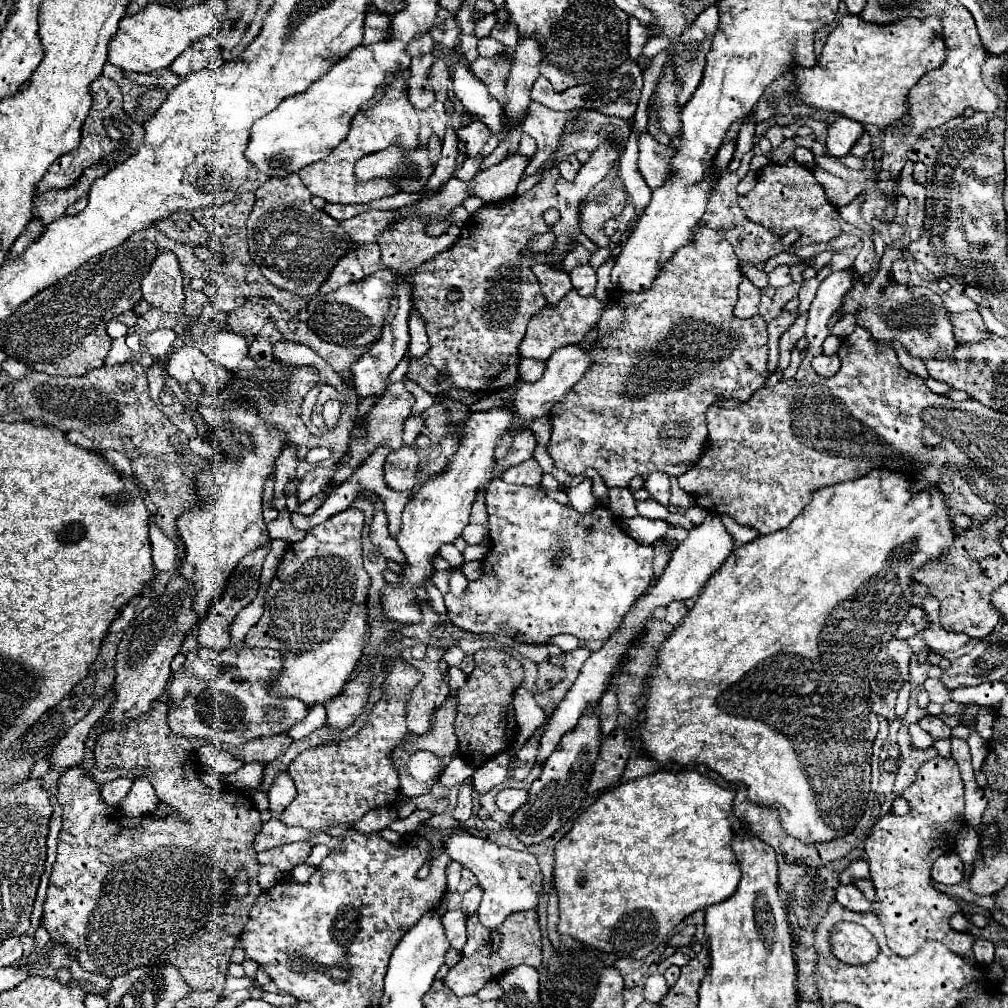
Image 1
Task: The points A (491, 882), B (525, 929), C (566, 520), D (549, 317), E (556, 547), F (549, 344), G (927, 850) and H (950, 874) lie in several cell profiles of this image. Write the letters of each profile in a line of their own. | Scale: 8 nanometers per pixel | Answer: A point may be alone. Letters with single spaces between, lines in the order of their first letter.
A
B
C E
D F
G
H

